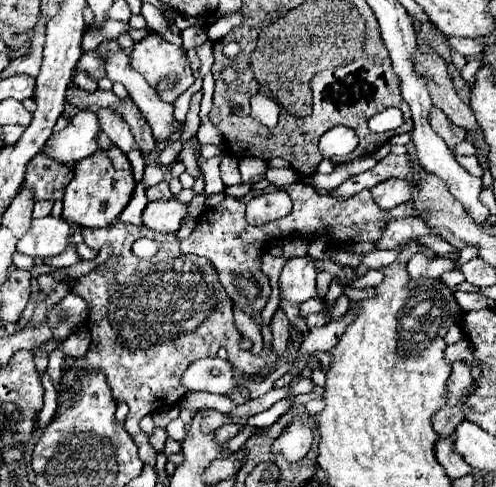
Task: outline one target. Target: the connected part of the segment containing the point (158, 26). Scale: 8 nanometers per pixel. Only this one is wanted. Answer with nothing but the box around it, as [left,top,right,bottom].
[142,3,182,47]

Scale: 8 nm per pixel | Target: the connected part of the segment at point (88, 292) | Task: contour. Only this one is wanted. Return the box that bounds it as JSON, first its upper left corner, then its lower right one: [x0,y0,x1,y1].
[62,219,278,465]

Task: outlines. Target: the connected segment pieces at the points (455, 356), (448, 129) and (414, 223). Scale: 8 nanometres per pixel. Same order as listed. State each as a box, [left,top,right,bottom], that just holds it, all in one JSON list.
[[444,339,476,365],[428,107,466,149],[374,217,432,249]]

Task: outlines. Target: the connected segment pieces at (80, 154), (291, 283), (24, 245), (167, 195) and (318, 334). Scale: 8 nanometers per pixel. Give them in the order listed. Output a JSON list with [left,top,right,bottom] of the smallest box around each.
[[42,111,100,165],[280,257,316,305],[18,215,70,257],[146,181,174,201],[298,315,352,357]]

